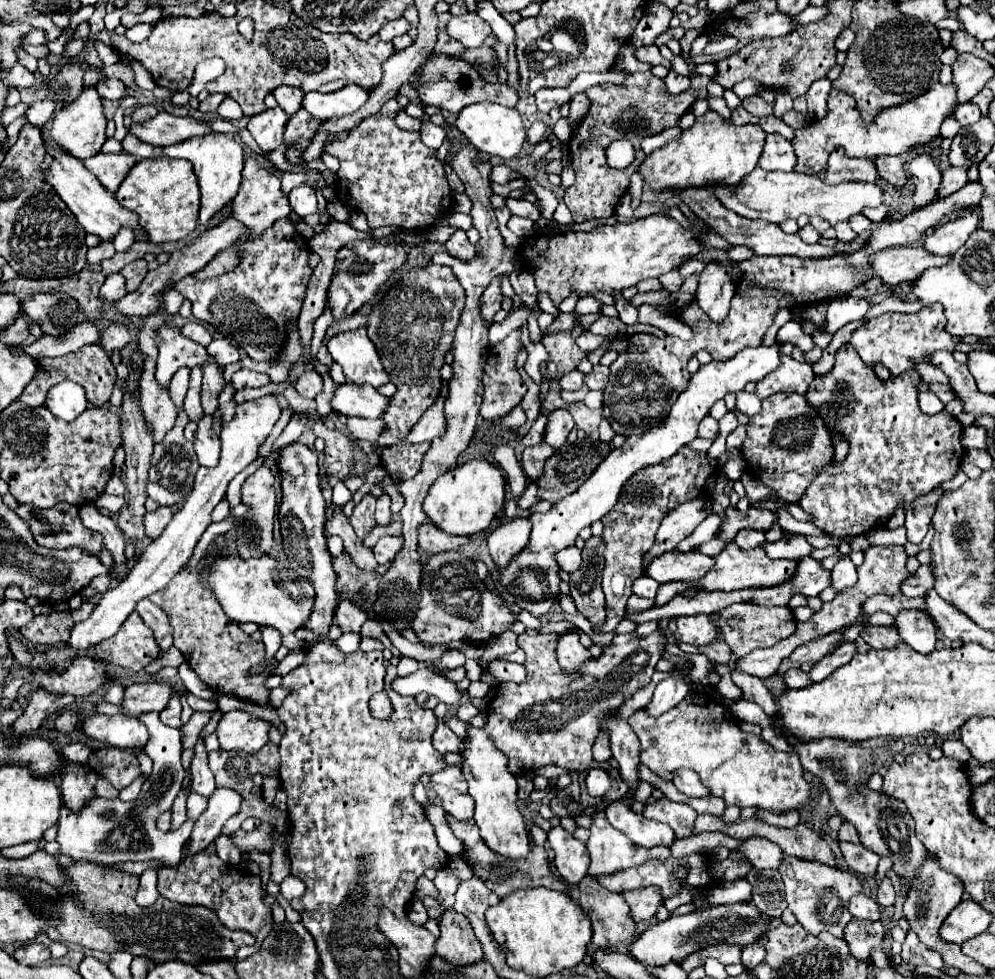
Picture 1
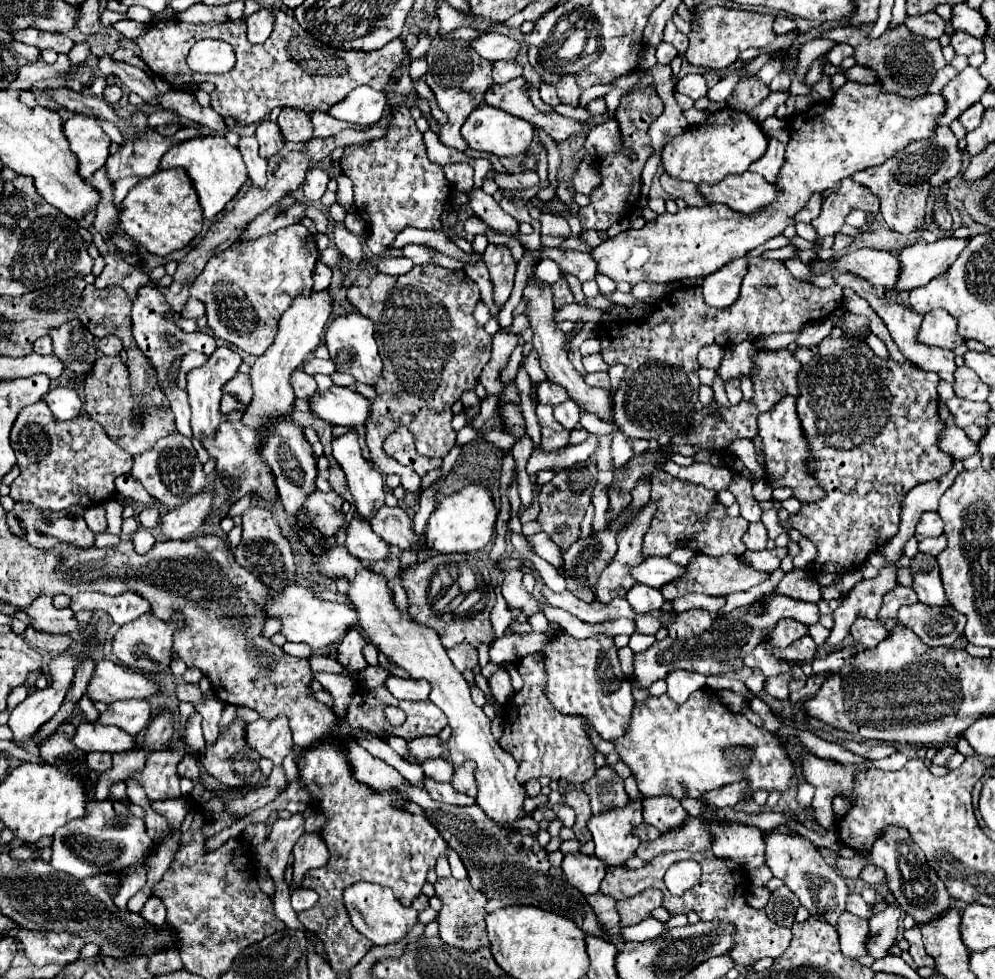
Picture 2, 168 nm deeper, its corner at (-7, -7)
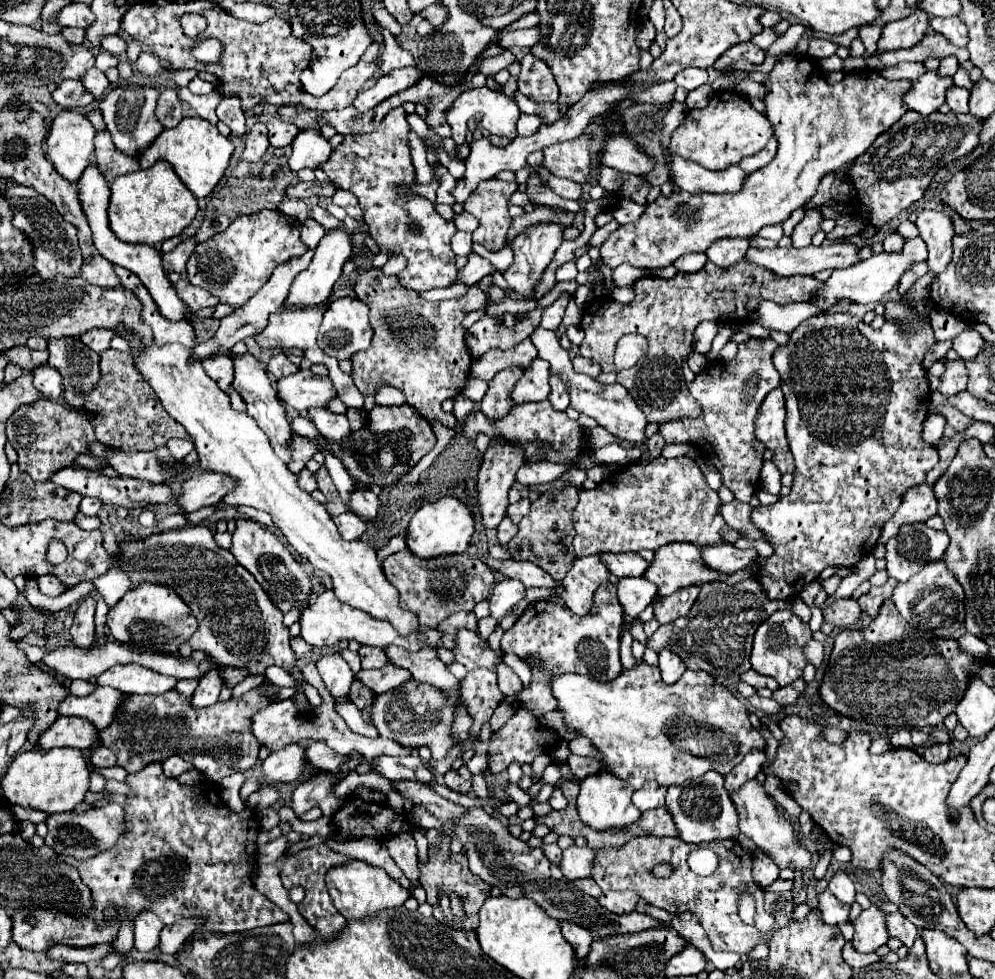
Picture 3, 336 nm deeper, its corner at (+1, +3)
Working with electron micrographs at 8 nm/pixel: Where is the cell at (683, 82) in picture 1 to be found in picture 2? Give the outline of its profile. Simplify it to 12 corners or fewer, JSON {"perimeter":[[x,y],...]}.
{"perimeter":[[686,74],[676,82],[676,92],[692,100],[706,96],[704,76]]}

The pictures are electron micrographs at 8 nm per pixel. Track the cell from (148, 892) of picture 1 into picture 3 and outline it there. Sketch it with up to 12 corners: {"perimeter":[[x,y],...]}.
{"perimeter":[[154,912],[134,920],[134,948],[150,952],[160,942],[162,922]]}

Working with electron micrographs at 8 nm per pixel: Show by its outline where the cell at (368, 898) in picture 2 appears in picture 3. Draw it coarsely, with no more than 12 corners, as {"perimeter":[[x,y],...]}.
{"perimeter":[[364,860],[326,872],[346,920],[402,906],[410,890]]}

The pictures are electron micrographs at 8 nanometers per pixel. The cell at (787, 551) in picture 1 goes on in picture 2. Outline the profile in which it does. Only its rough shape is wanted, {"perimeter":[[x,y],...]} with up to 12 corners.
{"perimeter":[[784,548],[742,554],[756,570],[774,572],[784,560]]}

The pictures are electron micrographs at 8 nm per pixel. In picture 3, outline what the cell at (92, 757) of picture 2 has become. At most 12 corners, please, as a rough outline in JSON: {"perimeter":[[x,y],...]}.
{"perimeter":[[100,746],[90,762],[94,766],[116,766],[116,756]]}

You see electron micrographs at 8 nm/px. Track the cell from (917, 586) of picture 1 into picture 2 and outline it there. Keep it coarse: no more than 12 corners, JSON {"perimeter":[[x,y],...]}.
{"perimeter":[[896,586],[884,596],[880,616],[894,618],[900,606],[916,604],[912,588]]}

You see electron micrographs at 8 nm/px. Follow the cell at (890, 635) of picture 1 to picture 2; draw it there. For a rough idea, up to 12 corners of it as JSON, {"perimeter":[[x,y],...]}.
{"perimeter":[[858,618],[850,630],[862,648],[874,648],[888,630],[878,620]]}

